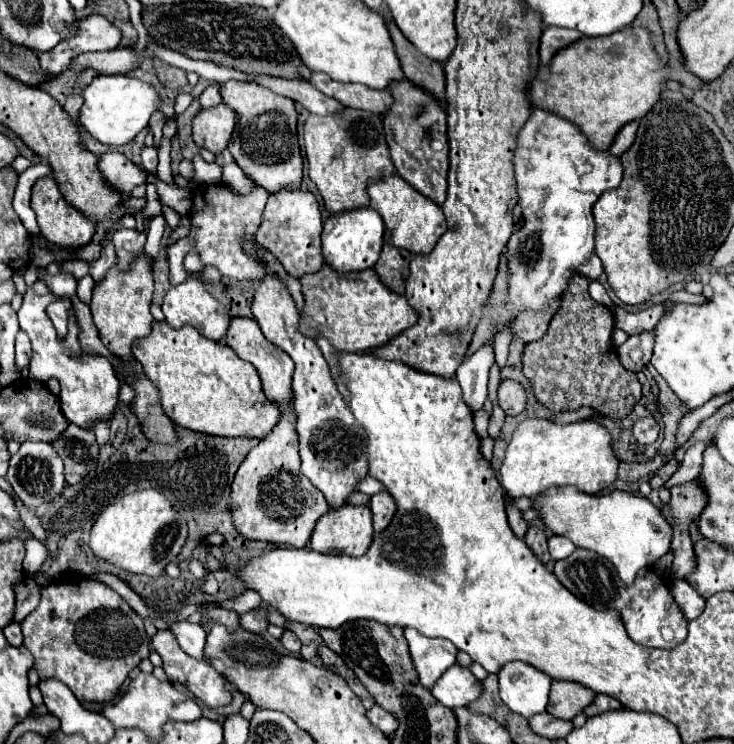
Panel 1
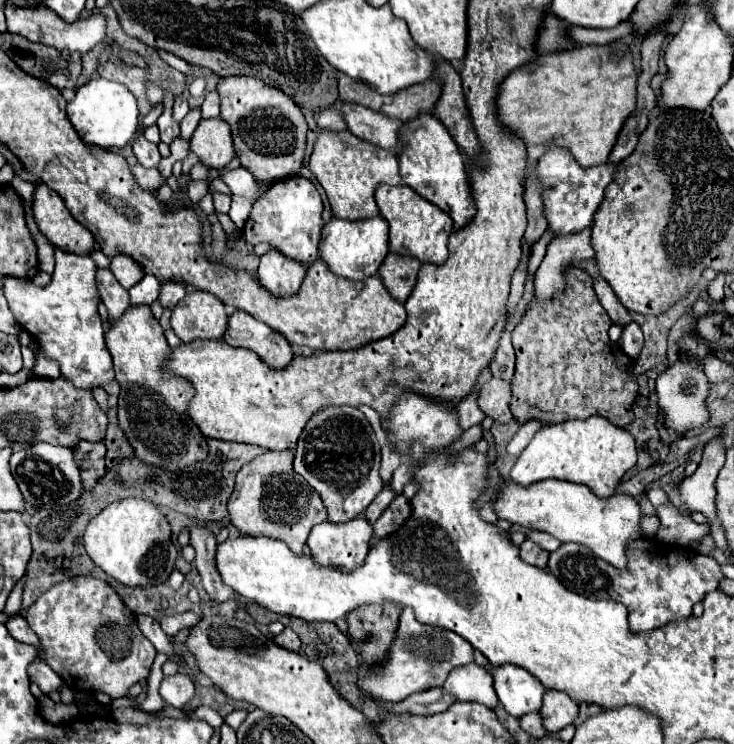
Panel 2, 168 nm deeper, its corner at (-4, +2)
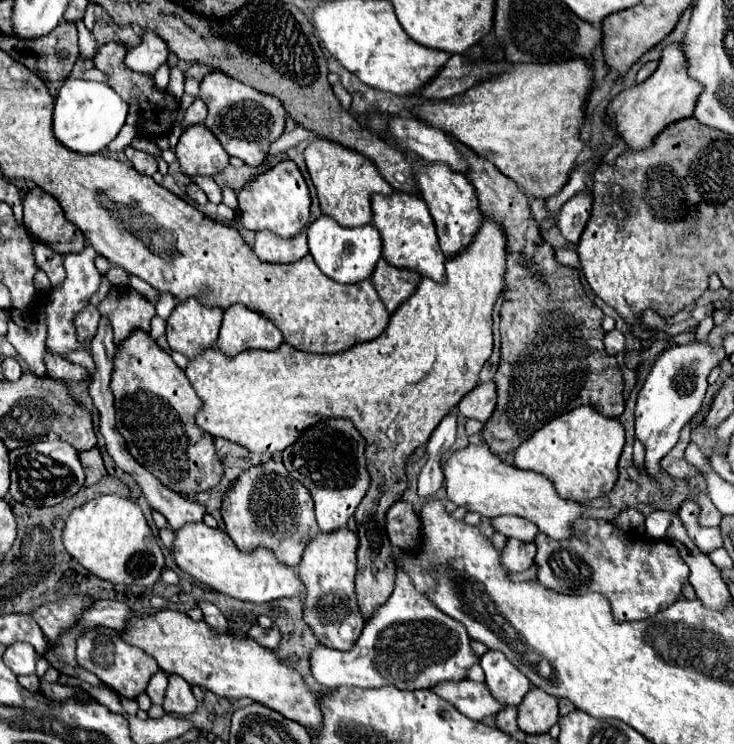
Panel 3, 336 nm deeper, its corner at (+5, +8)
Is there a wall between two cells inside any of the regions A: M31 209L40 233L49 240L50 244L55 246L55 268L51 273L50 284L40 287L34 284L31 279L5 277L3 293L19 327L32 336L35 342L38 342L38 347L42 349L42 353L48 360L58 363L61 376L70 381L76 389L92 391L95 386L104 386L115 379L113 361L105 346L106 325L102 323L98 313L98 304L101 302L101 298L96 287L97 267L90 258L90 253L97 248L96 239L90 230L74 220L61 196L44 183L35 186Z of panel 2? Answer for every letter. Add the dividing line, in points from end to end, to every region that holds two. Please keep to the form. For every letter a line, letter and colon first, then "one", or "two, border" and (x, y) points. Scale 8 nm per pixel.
A: two, border (55, 247), (58, 246), (65, 251), (80, 255), (89, 255)

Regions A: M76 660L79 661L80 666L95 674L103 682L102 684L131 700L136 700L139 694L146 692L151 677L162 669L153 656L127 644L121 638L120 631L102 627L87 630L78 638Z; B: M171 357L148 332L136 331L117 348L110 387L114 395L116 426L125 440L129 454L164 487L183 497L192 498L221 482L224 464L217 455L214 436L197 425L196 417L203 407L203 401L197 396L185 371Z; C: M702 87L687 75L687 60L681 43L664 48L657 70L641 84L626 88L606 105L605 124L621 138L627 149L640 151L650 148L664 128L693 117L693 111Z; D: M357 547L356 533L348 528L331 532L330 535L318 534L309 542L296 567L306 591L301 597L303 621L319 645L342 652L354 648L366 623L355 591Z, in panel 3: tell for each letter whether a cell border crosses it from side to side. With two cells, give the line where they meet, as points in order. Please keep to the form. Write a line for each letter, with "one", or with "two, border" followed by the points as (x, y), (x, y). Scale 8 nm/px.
A: one
B: one
C: one
D: one

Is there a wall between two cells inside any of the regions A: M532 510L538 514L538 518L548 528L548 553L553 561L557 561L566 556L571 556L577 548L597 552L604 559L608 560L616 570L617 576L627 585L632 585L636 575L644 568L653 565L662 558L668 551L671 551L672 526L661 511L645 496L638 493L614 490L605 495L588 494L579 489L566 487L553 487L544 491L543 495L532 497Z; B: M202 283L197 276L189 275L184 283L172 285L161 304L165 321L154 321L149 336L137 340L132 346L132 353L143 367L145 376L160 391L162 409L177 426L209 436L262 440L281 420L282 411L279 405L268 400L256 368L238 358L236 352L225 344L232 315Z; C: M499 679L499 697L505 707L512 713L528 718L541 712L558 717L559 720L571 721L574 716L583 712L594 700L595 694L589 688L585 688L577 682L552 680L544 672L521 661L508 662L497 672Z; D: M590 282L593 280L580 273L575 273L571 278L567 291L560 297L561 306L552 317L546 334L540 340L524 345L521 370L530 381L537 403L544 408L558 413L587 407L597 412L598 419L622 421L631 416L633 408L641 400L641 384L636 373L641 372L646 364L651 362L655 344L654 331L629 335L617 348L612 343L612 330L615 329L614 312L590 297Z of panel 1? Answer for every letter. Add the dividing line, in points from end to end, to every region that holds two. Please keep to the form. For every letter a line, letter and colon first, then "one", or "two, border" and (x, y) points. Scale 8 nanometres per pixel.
A: two, border (549, 534), (563, 535), (576, 548)
B: two, border (164, 321), (175, 329), (183, 325), (191, 325), (205, 337), (224, 342)
C: two, border (553, 680), (550, 683), (545, 710)
D: two, border (617, 348), (619, 361), (627, 369), (635, 373)

